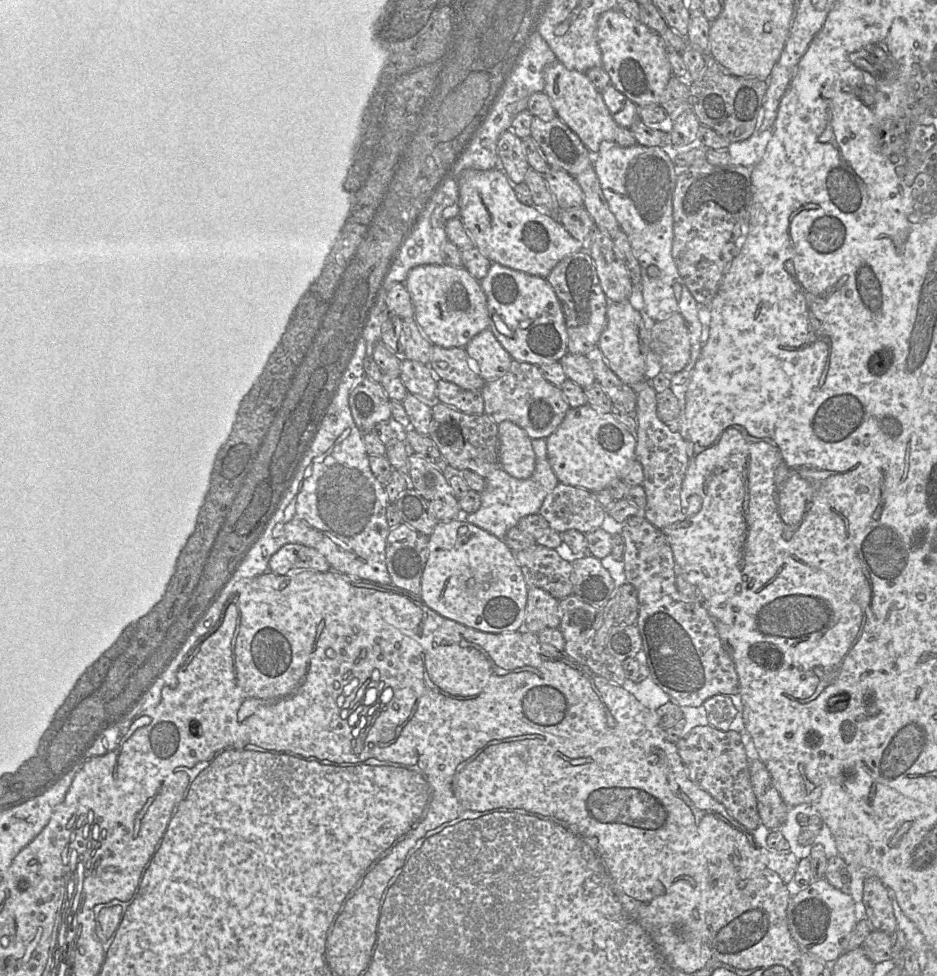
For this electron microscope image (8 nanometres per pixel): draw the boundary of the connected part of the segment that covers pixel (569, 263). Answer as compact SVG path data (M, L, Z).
M586 250L573 253L560 260L546 278L559 299L567 330L567 350L586 355L599 341L607 323L609 301L601 287L592 257Z

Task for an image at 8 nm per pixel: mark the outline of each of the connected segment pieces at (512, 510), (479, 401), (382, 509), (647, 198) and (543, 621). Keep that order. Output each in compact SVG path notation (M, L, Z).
M535 438L532 447L536 455L536 467L528 479L517 479L510 476L501 466L486 478L486 487L480 493L481 506L471 514L462 514L466 522L476 525L499 539L503 539L507 531L516 527L525 516L537 514L545 497L559 483L547 457L546 439Z
M437 380L436 401L466 414L483 414L484 401L479 390L465 390L444 380Z
M362 337L319 433L278 509L219 592L225 594L226 605L246 580L267 572L272 555L288 543L316 549L335 572L380 585L391 584L385 555L386 539L391 529L386 519L390 502L385 486L371 471L363 432L356 426L349 407L351 392L366 377L365 358Z
M611 144L594 153L593 168L599 180L603 195L620 229L627 235L635 257L640 265L641 291L647 315L654 321L663 320L673 313L680 313L686 321L691 347L701 347L702 324L698 304L682 277L672 257L673 244L673 194L677 173L674 162L659 146L635 144L621 147Z
M528 588L524 629L538 634L545 628L559 628L559 600L541 588Z

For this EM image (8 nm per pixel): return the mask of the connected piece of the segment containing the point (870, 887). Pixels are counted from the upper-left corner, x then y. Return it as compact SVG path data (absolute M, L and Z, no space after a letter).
M868 875L863 882L862 902L866 920L872 930L881 930L888 934L897 930L898 924L887 887L874 875Z

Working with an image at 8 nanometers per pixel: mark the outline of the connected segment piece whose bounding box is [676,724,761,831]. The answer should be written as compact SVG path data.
M708 724L692 728L676 746L690 779L722 804L742 826L755 830L761 820L750 779L750 760L741 735L737 731L718 730Z

